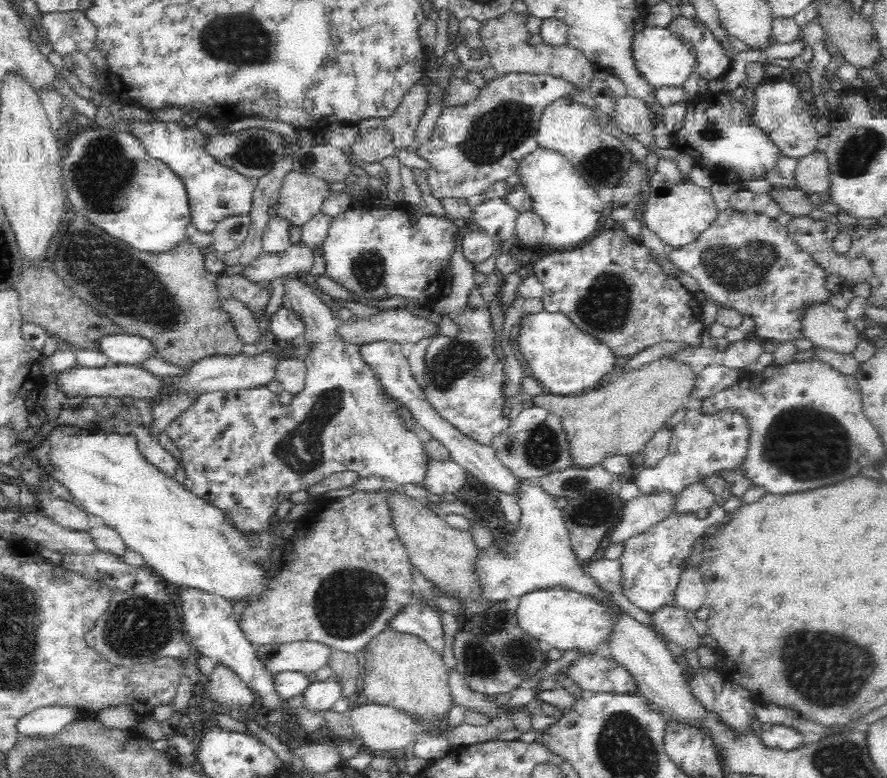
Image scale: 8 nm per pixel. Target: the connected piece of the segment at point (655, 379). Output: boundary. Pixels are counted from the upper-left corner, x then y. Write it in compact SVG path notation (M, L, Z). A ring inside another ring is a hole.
M661 357L644 365L640 370L626 372L579 395L558 396L550 393L544 395L533 393L531 400L534 406L544 408L560 419L568 441L570 465L576 468L592 468L596 464L601 465L606 458L612 456L630 457L632 454L642 453L645 444L654 433L668 422L691 396L695 376L690 367Z

